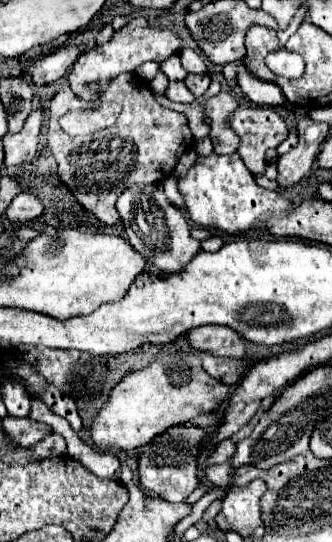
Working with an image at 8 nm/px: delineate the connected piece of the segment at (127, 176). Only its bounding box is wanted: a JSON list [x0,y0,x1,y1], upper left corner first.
[48,72,190,224]

